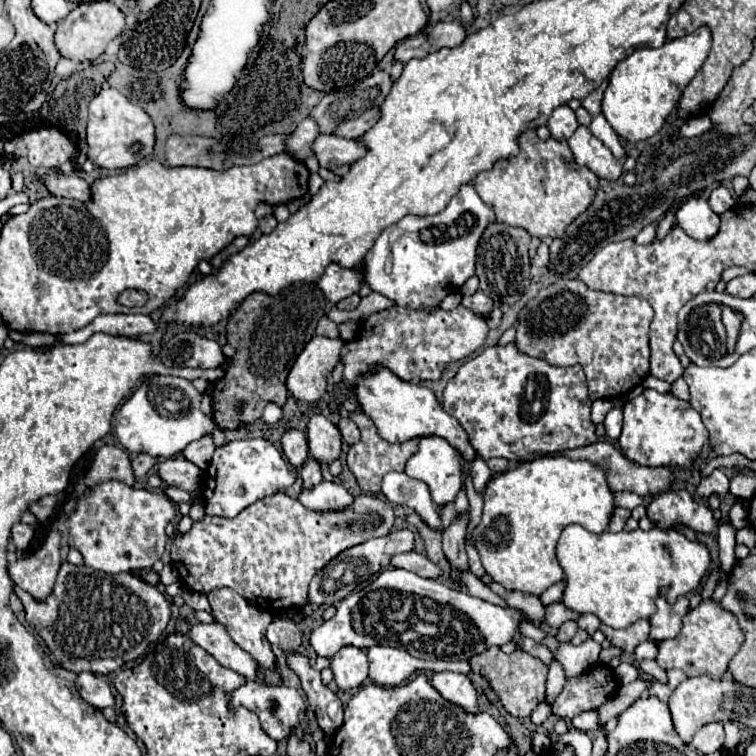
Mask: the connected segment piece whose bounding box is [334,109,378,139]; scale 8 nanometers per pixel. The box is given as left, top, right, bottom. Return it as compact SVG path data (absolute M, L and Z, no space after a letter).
M370 109L370 111L362 113L358 119L348 119L346 123L340 123L338 131L334 131L334 135L344 137L344 139L360 139L372 127L372 123L376 119L378 119L378 109Z

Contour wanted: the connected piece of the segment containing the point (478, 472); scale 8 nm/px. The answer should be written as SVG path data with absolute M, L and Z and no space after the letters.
M476 457L474 463L472 463L472 471L470 471L470 477L472 477L472 483L474 483L474 489L478 493L484 491L486 483L492 479L492 471L488 469L486 461L482 457Z

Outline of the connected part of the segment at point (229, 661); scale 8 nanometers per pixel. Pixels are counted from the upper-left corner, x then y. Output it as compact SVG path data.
M214 621L214 623L190 625L188 639L192 643L196 643L198 647L202 647L206 653L210 653L220 665L234 669L236 673L244 675L246 679L256 679L258 667L256 667L254 659L230 639L230 635L228 635L226 627L222 627L222 623Z

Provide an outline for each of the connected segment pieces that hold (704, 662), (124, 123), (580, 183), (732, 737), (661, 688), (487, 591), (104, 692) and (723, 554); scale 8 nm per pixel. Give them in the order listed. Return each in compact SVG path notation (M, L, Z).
M702 601L694 611L690 611L684 617L684 627L676 639L658 643L656 661L662 669L676 667L676 669L682 669L688 677L708 673L714 679L718 679L728 669L728 661L732 659L732 655L738 653L742 641L744 641L744 635L738 627L736 617L724 611L714 601Z
M104 87L90 101L88 115L88 159L104 169L124 169L142 163L154 147L154 123L150 115L130 103L118 89Z
M534 129L518 137L520 153L510 159L500 159L490 171L474 179L476 193L484 203L490 203L496 221L522 227L532 237L562 237L564 229L590 207L598 189L598 177L572 163L572 151L566 141L542 141Z
M724 721L722 725L724 725L725 731L724 749L732 750L738 745L738 741L740 741L740 731L738 731L736 723L732 723L732 721Z
M650 679L648 693L650 693L650 695L654 695L654 697L658 697L658 699L660 699L660 701L664 701L664 703L668 703L668 699L670 699L670 695L672 695L672 691L668 689L668 685L664 685L664 683L656 681L656 679Z
M466 571L466 573L462 573L462 581L464 581L464 585L466 585L466 589L468 589L470 595L486 599L488 603L502 603L502 607L510 607L500 595L496 595L490 587L486 587L476 575L472 575L472 573Z
M78 673L76 675L76 687L80 697L90 703L96 709L104 709L104 707L112 707L114 705L114 695L110 691L110 687L106 685L106 681L94 673Z
M724 519L718 525L718 545L720 545L720 567L724 573L730 573L736 557L734 557L734 547L736 547L736 527Z

